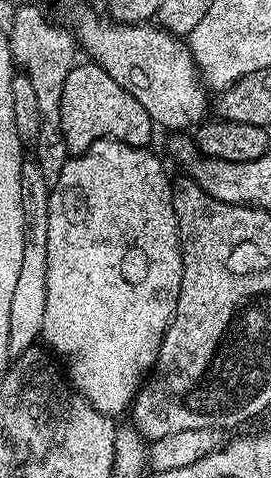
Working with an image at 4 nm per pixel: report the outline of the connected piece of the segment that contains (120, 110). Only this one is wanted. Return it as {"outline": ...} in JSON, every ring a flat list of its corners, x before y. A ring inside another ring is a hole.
{"outline":[[80,62,72,67,69,77,65,77,65,89,61,89,61,133,72,156,83,155,102,139,116,139,130,147,150,148,155,131,156,124,152,123,149,113,145,113,141,101,137,101,133,93,125,93,125,89,97,64]]}

